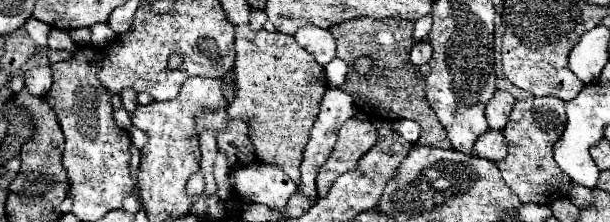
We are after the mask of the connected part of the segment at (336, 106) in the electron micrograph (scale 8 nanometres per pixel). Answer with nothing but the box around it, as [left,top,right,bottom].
[298,89,356,199]

